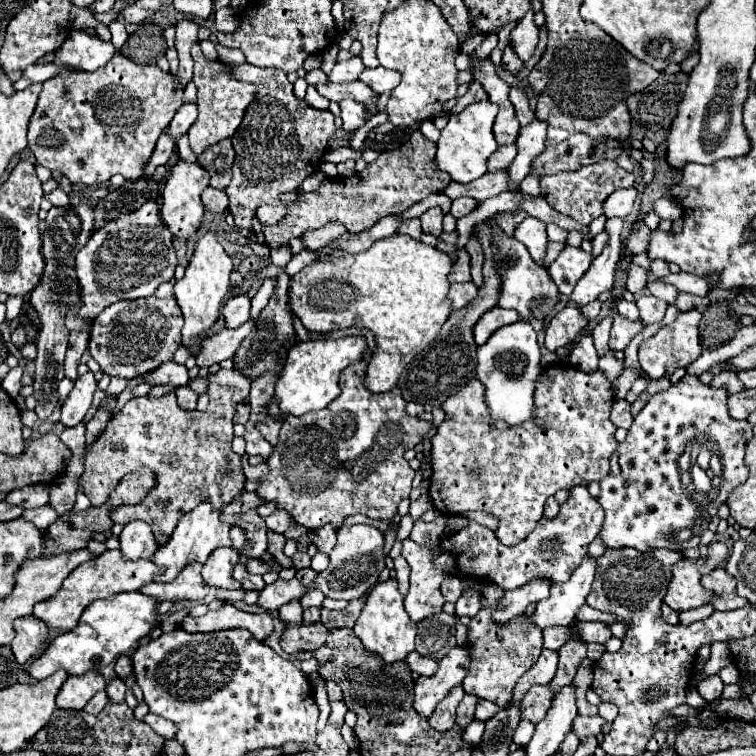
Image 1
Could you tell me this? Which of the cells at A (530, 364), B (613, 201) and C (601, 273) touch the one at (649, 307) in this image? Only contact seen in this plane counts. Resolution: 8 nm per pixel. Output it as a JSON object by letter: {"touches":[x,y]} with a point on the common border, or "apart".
{"A":"apart","B":"apart","C":"apart"}

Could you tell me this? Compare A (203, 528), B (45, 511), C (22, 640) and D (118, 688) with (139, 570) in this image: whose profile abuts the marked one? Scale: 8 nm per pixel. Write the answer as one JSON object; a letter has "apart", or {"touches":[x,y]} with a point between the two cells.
{"A":{"touches":[158,565]},"B":"apart","C":{"touches":[41,620]},"D":"apart"}

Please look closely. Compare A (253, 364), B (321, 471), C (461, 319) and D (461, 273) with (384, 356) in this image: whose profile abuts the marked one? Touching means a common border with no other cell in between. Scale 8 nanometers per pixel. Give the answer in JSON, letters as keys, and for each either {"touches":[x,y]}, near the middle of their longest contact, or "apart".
{"A":{"touches":[287,291]},"B":{"touches":[369,390]},"C":{"touches":[421,349]},"D":{"touches":[449,273]}}

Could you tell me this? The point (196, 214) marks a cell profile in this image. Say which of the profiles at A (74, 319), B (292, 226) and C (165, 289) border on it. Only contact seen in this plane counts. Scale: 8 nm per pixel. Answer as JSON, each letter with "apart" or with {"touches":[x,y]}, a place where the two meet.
{"A":{"touches":[165,224]},"B":"apart","C":"apart"}

